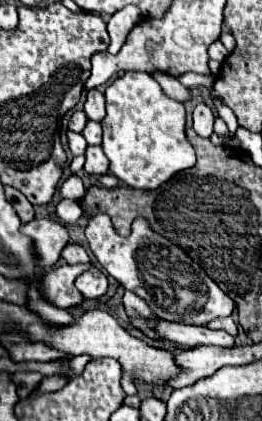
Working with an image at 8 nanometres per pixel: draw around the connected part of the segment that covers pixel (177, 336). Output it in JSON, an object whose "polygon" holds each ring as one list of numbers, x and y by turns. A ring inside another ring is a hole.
{"polygon":[[153,318,153,330,157,336,173,340,183,346,233,346,233,336,223,330,211,330,207,326,189,326,177,322,163,322,161,318]]}

